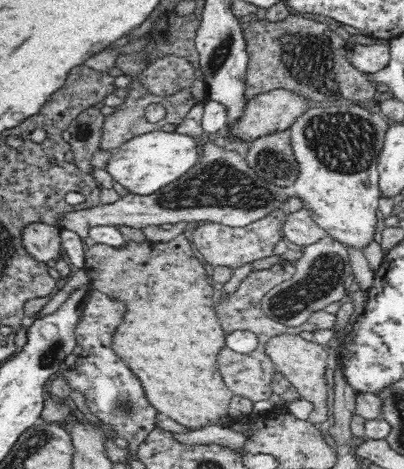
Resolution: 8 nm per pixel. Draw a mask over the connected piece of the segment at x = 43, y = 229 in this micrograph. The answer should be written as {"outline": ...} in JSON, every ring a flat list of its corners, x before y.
{"outline":[[32,224,24,230,25,250,38,262,57,259,64,250,61,241,61,228,46,224]]}

